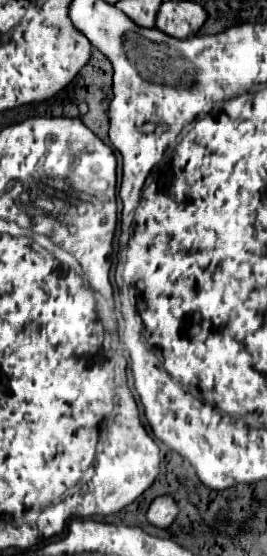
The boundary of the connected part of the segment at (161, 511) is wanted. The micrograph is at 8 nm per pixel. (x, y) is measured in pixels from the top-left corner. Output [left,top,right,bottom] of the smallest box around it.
[148,496,178,528]

